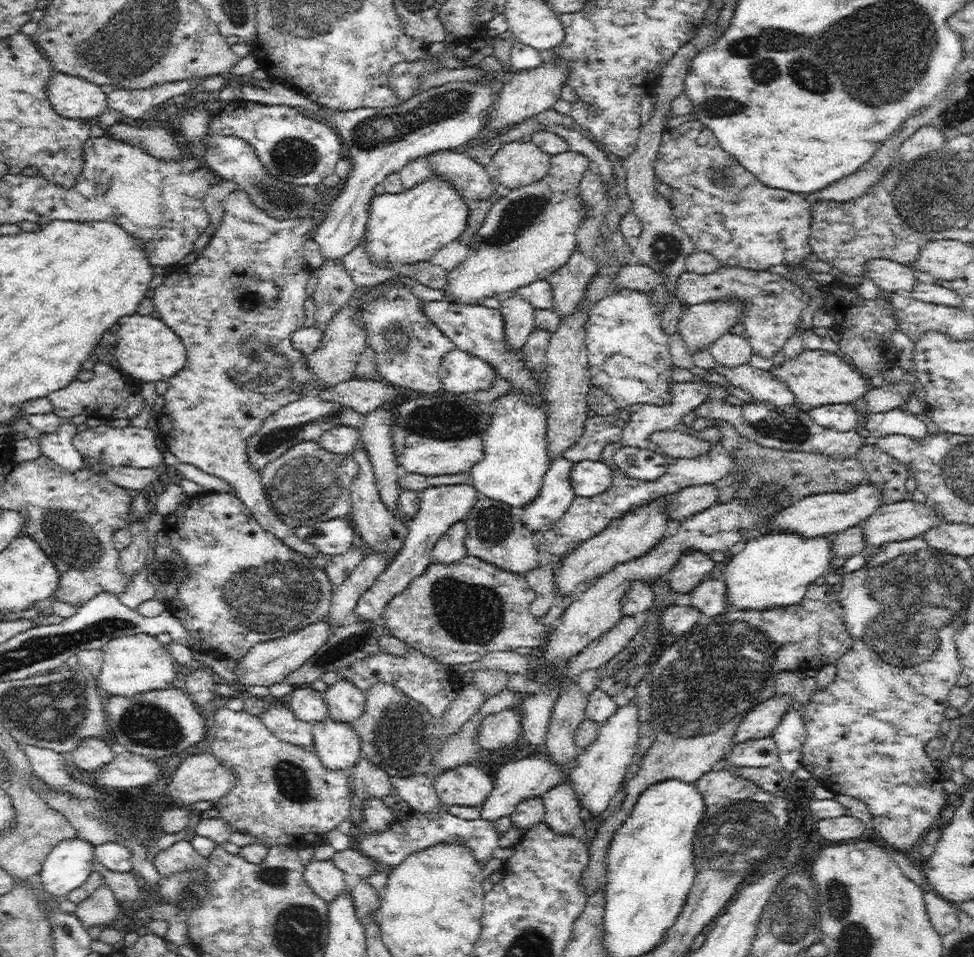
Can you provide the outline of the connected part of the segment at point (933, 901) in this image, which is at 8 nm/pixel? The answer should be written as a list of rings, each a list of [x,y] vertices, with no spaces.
[[[924,892],[924,903],[930,924],[943,937],[958,928],[958,917],[955,904],[947,901],[936,892]]]

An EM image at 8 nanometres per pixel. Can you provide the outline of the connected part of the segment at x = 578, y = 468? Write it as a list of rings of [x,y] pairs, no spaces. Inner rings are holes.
[[[581,460],[573,463],[570,480],[576,495],[596,496],[610,488],[612,471],[602,460]]]

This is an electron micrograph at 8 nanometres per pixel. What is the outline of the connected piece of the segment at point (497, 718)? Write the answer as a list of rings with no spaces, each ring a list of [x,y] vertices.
[[[504,709],[488,714],[478,730],[478,745],[486,751],[503,749],[518,739],[522,732],[522,715],[517,709]]]

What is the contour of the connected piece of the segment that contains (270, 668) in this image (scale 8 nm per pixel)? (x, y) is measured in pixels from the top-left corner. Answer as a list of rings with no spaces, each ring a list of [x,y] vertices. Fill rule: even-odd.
[[[325,617],[314,624],[309,624],[294,632],[288,634],[288,636],[282,636],[282,638],[274,638],[274,640],[268,640],[268,642],[258,642],[254,644],[248,654],[244,658],[238,658],[238,670],[234,672],[241,685],[239,685],[238,694],[244,695],[245,686],[272,686],[272,684],[278,684],[285,681],[288,674],[292,674],[292,671],[300,668],[310,656],[316,654],[316,650],[324,644],[324,640],[330,638],[330,623],[328,623],[328,617]]]

